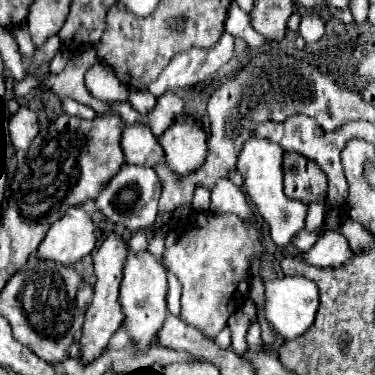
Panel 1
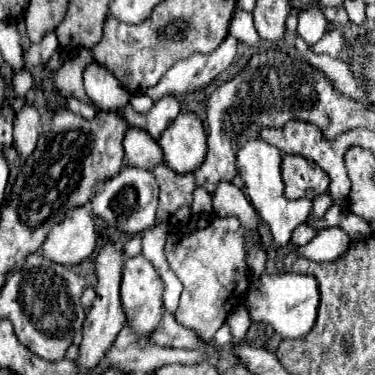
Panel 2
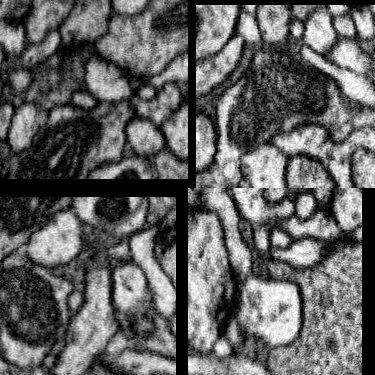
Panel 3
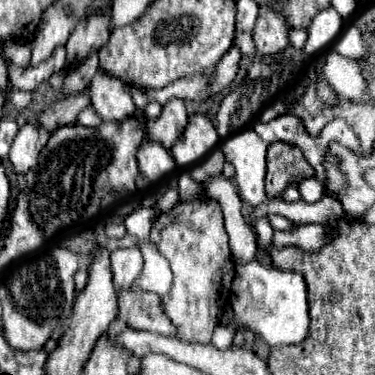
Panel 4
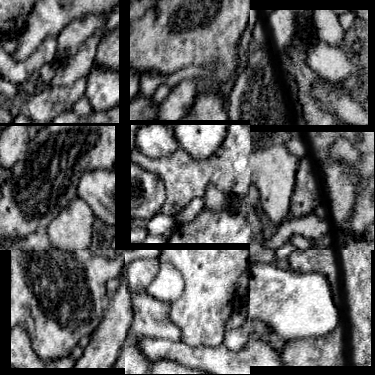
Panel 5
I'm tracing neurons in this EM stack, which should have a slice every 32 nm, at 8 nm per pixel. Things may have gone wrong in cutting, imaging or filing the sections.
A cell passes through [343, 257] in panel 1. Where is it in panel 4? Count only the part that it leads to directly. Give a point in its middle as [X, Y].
[309, 237]

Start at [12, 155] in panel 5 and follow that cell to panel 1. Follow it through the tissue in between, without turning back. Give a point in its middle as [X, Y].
[24, 125]

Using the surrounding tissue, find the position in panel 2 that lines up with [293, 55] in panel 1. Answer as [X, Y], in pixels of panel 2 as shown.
[294, 55]

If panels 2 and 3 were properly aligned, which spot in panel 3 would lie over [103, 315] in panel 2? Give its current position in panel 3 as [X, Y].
[90, 320]

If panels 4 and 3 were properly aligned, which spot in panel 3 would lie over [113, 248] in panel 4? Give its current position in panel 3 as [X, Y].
[111, 268]

